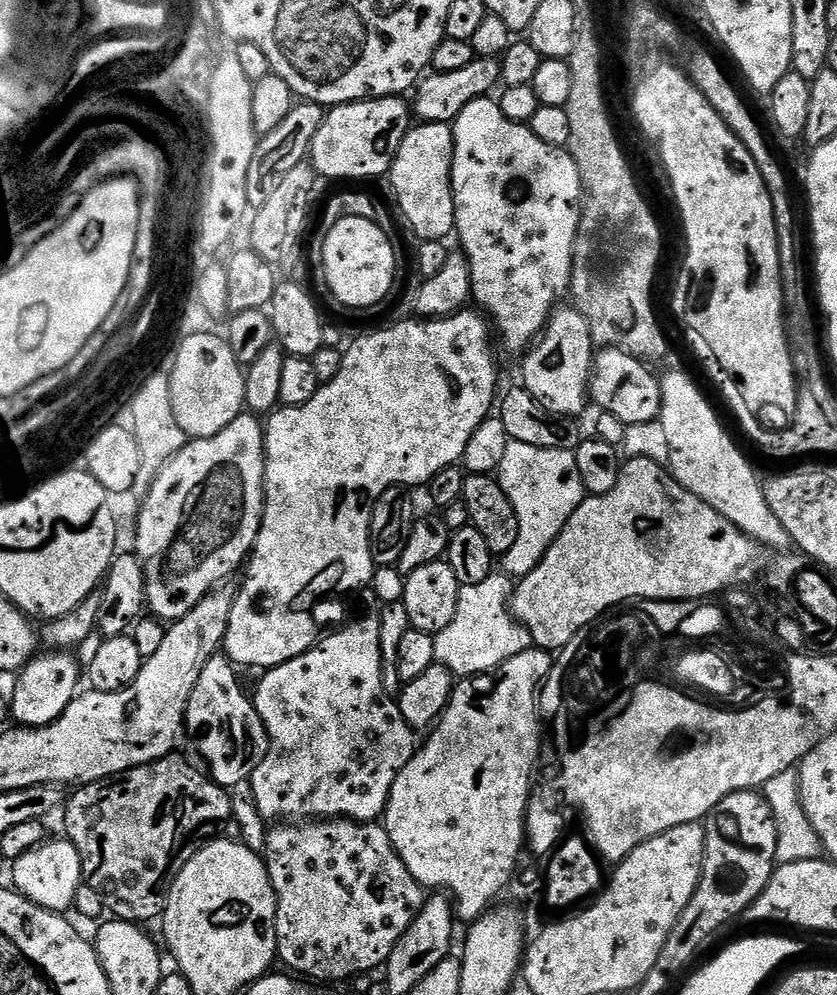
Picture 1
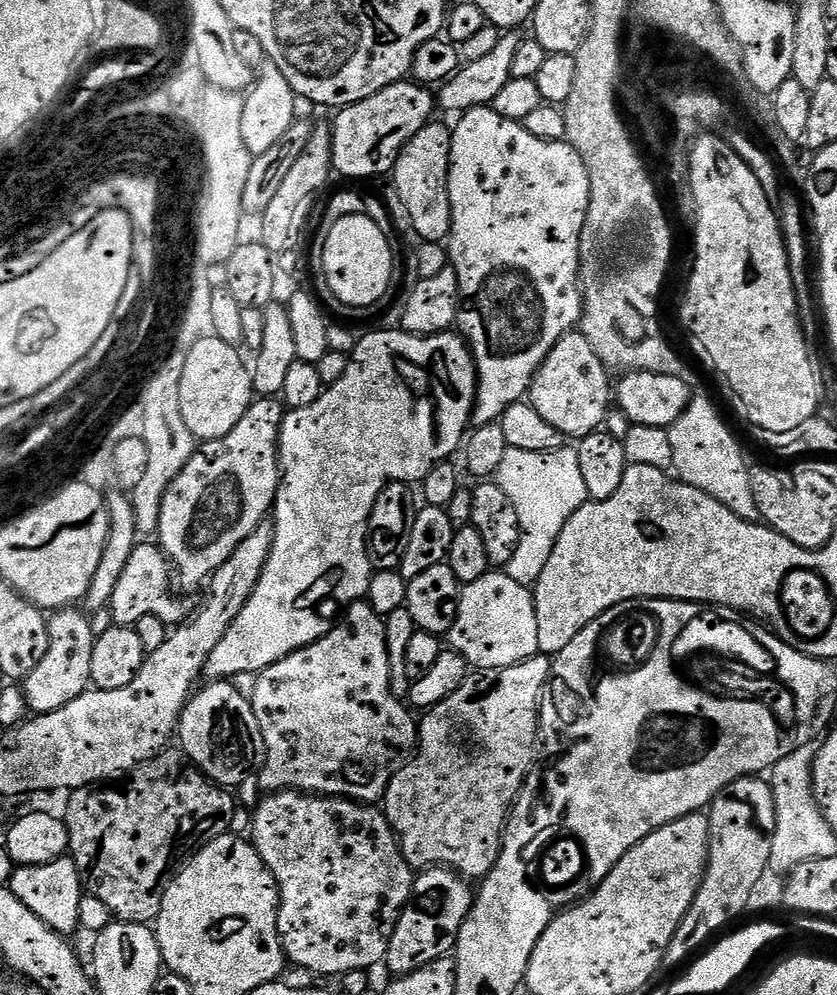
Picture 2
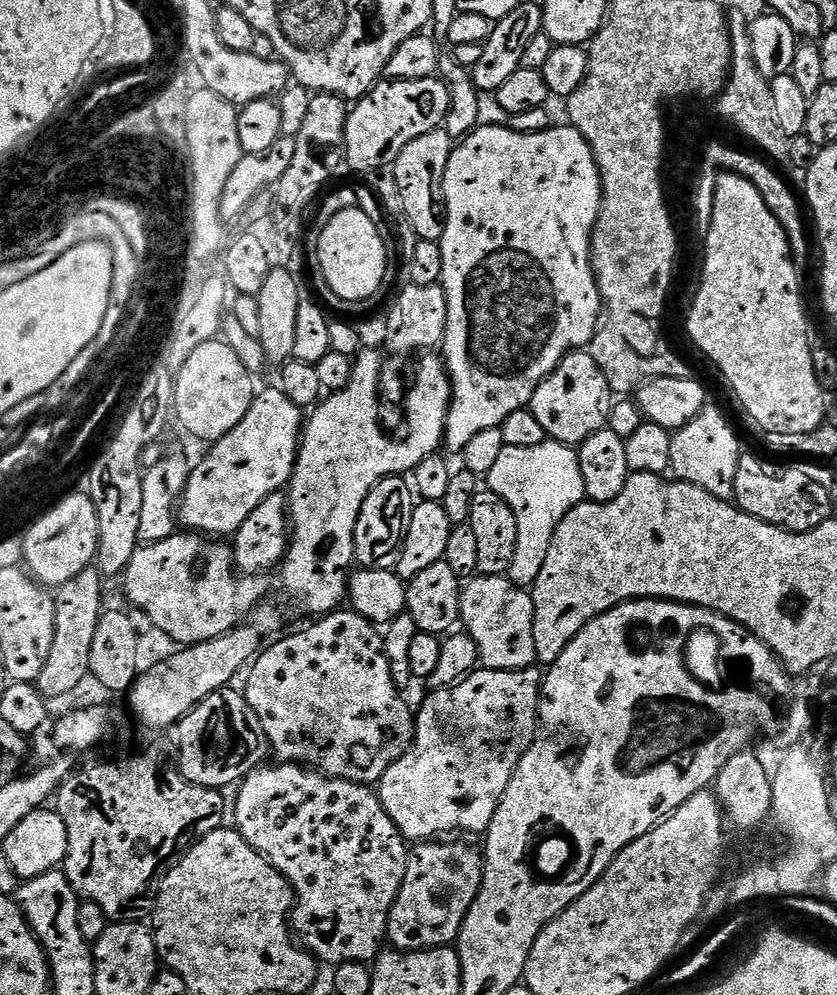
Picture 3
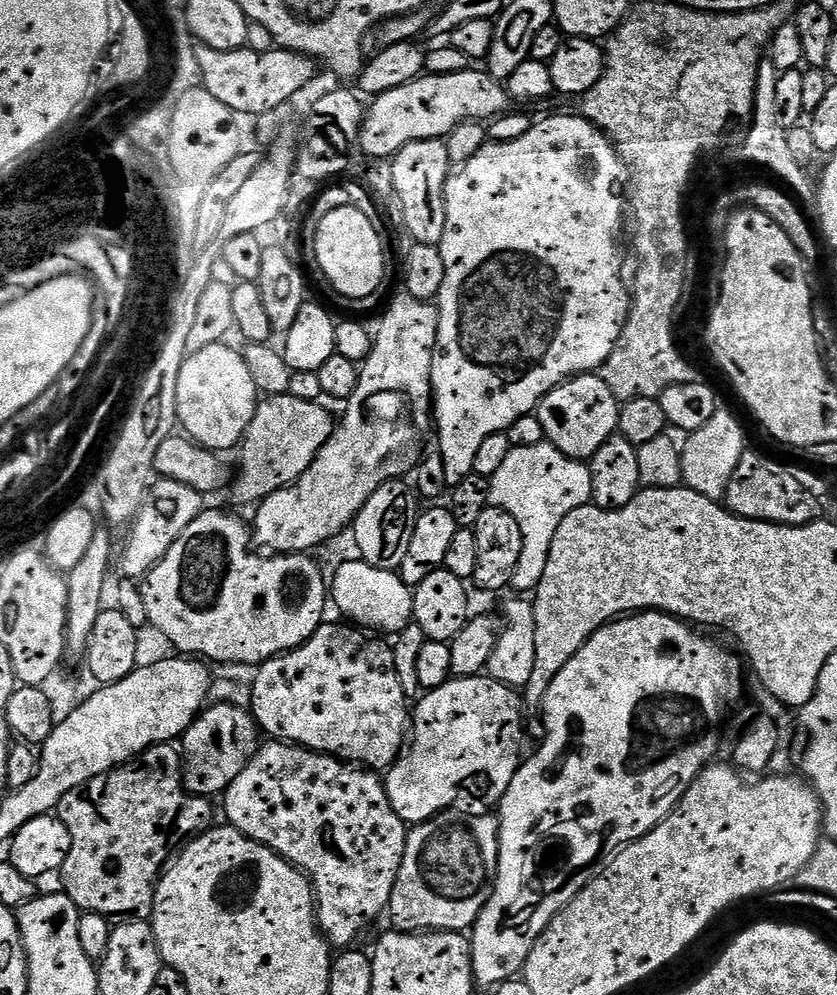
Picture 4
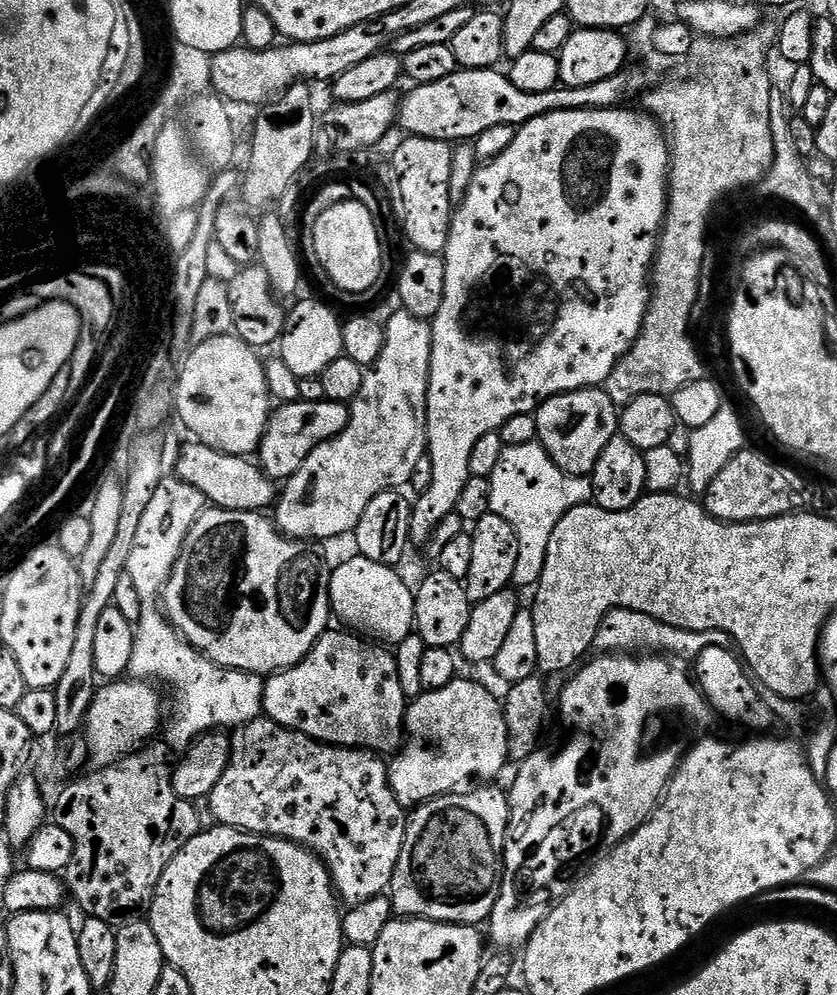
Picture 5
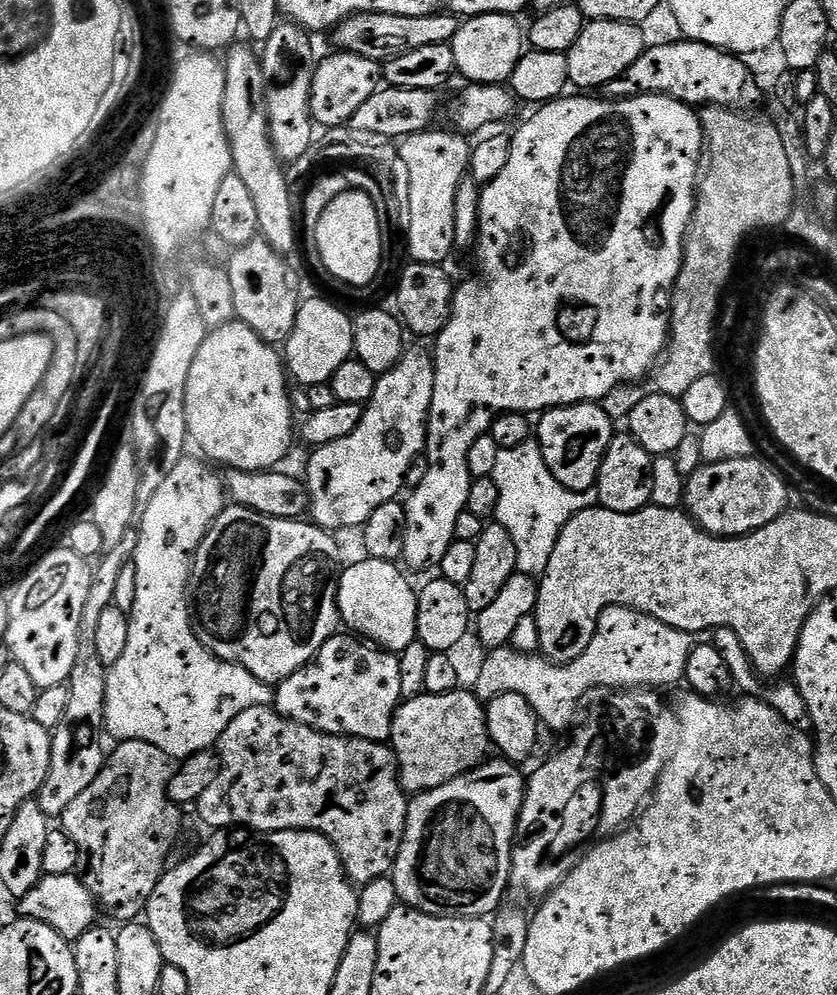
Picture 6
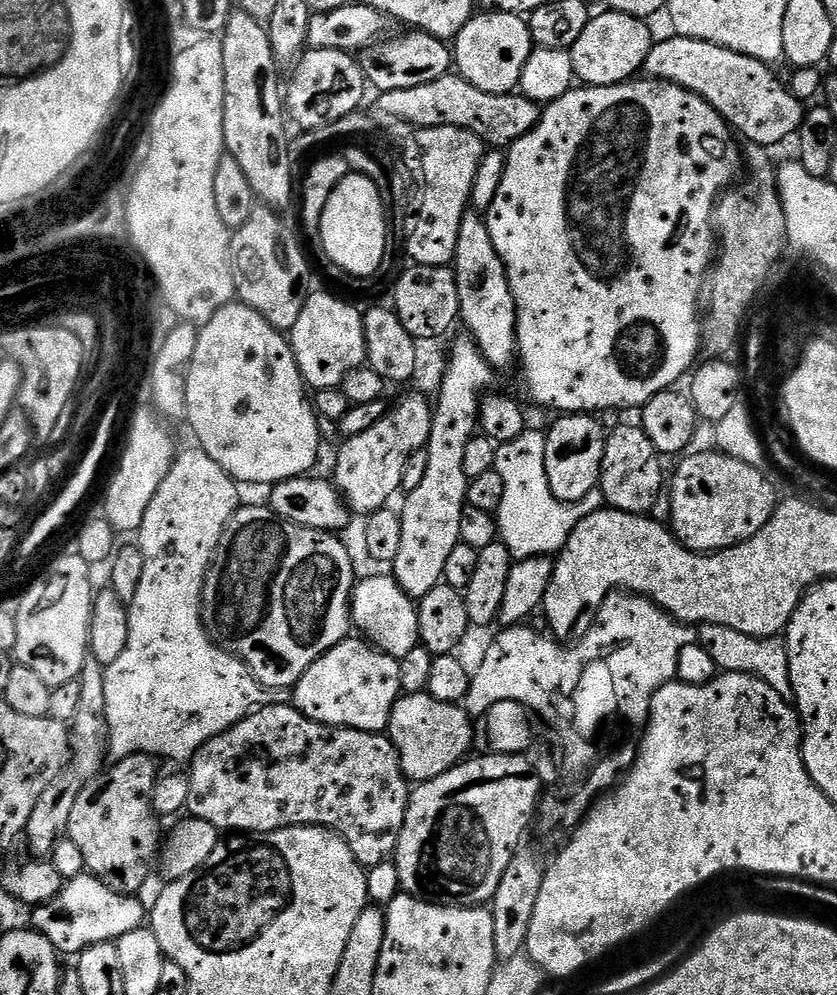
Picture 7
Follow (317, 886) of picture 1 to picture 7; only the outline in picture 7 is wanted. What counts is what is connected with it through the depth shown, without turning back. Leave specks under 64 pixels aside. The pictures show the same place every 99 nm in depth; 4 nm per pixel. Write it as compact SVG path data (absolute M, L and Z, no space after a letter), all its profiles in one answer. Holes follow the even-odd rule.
M273 702L255 709L222 735L203 744L192 757L190 767L187 811L225 833L267 834L279 828L319 826L337 832L365 870L385 863L396 851L408 809L410 782L404 777L400 756L387 735L331 728L306 718L291 703Z

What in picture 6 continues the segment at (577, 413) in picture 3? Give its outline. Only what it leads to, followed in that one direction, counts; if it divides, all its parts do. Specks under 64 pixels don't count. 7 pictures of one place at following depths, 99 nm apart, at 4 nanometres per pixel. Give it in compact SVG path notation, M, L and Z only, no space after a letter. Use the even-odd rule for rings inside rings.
M596 402L567 404L565 408L547 409L539 420L534 436L542 450L542 458L546 458L546 466L550 466L550 474L554 474L554 478L558 478L566 490L593 491L602 458L614 435L614 422L606 410Z

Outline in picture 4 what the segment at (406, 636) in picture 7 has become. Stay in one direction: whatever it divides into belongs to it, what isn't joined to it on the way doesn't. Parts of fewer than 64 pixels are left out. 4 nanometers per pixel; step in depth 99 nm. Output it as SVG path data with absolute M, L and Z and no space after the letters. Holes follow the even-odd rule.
M359 558L338 565L336 573L330 576L330 600L334 608L336 604L337 610L345 616L341 617L376 634L399 634L407 624L413 623L412 593L410 585L396 572L375 568Z

